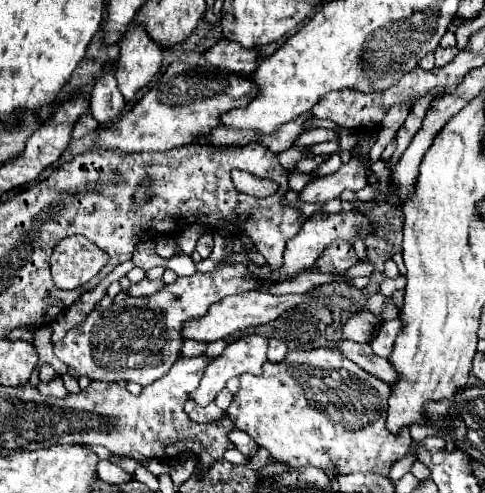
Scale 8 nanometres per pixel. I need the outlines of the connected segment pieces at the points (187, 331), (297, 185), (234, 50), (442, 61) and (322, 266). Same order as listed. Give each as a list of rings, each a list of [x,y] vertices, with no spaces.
[[[256,289],[256,291],[246,291],[240,295],[230,295],[224,297],[222,301],[214,303],[208,313],[204,317],[196,317],[190,319],[182,325],[182,339],[194,339],[200,343],[208,343],[208,341],[218,341],[224,339],[236,331],[248,329],[248,327],[256,327],[256,325],[264,325],[274,321],[276,317],[280,317],[286,309],[308,303],[310,297],[308,295],[272,295],[266,289]]]
[[[298,171],[290,173],[290,189],[294,189],[294,191],[300,191],[308,181],[312,181],[312,177],[308,173],[298,173]]]
[[[220,39],[216,45],[202,53],[202,59],[218,69],[226,69],[232,73],[244,71],[248,75],[252,75],[256,69],[256,57],[256,49],[244,49],[242,45],[228,39]]]
[[[438,47],[438,49],[434,51],[434,55],[436,55],[436,65],[446,65],[446,63],[450,63],[456,53],[458,53],[458,47],[446,47],[446,49]]]
[[[330,245],[330,249],[326,249],[326,253],[322,253],[322,261],[318,261],[318,265],[314,265],[314,269],[344,273],[356,261],[358,261],[358,257],[350,245]]]

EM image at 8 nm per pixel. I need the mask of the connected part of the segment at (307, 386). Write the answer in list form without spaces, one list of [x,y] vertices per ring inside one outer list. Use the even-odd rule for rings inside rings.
[[[318,347],[310,351],[290,351],[280,363],[266,361],[262,365],[262,375],[240,375],[240,391],[234,395],[226,413],[234,421],[236,429],[246,431],[260,447],[268,449],[270,455],[288,467],[298,469],[312,465],[336,475],[354,471],[388,475],[390,465],[404,457],[412,443],[408,427],[402,427],[398,435],[386,429],[390,395],[390,385],[378,381],[374,375],[342,357],[338,349]]]

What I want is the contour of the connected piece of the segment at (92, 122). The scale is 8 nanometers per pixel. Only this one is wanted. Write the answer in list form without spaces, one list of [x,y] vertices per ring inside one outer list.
[[[86,111],[76,123],[74,123],[74,129],[72,129],[72,137],[78,139],[78,137],[84,137],[88,131],[94,131],[98,127],[98,121],[90,115],[90,111]]]

